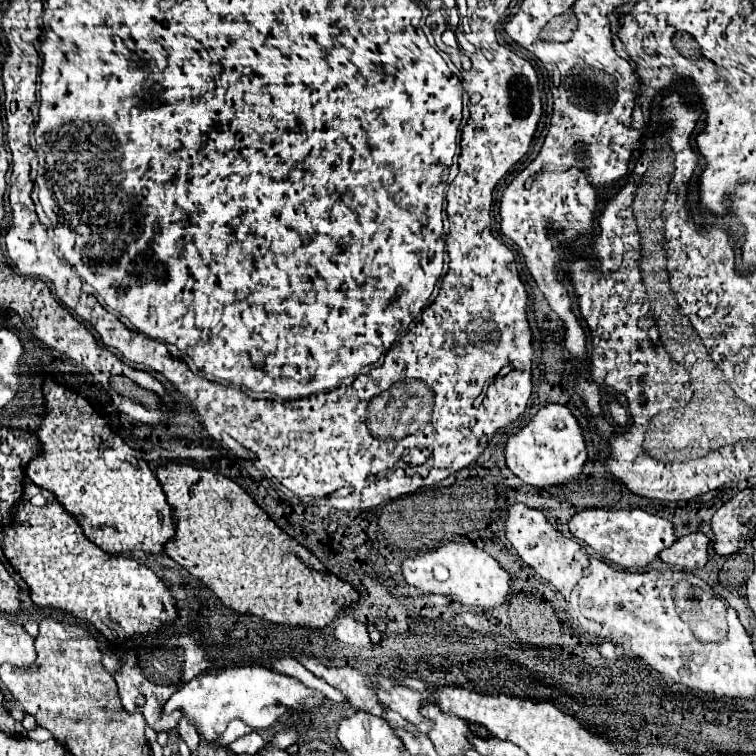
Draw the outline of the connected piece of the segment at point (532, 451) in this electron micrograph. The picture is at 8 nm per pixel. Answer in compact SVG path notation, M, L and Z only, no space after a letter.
M561 404L543 406L527 426L523 426L515 436L509 436L505 442L507 468L525 484L537 488L563 484L575 478L583 470L585 460L587 460L587 450L581 428L577 420L571 416L569 408Z

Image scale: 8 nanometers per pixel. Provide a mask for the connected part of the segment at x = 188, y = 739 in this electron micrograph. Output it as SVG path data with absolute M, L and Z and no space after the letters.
M183 718L183 720L179 720L179 724L177 724L175 732L181 736L181 740L189 746L189 750L191 750L191 752L195 752L195 750L197 750L197 746L199 746L199 734L195 732L195 728L193 728L185 718Z

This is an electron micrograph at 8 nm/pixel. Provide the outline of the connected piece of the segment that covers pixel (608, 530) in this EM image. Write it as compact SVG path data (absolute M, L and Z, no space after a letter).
M581 510L569 520L569 530L573 538L591 546L599 556L613 564L619 564L625 570L639 570L649 566L661 550L669 548L675 542L673 526L665 518L653 516L645 510Z

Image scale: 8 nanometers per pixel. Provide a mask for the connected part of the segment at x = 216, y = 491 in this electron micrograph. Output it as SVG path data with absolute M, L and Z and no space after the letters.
M175 462L157 466L155 476L161 482L167 504L175 516L175 538L167 540L163 552L211 588L227 608L243 614L255 614L275 624L323 628L341 612L343 606L359 600L359 594L351 584L331 574L307 548L285 534L267 516L267 512L261 510L255 500L227 476Z

